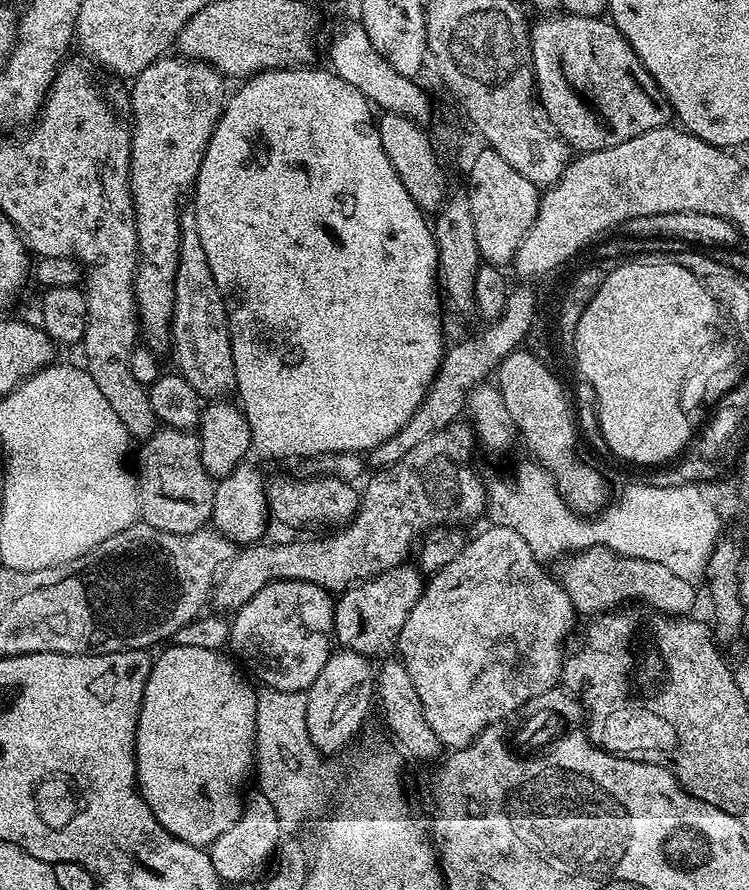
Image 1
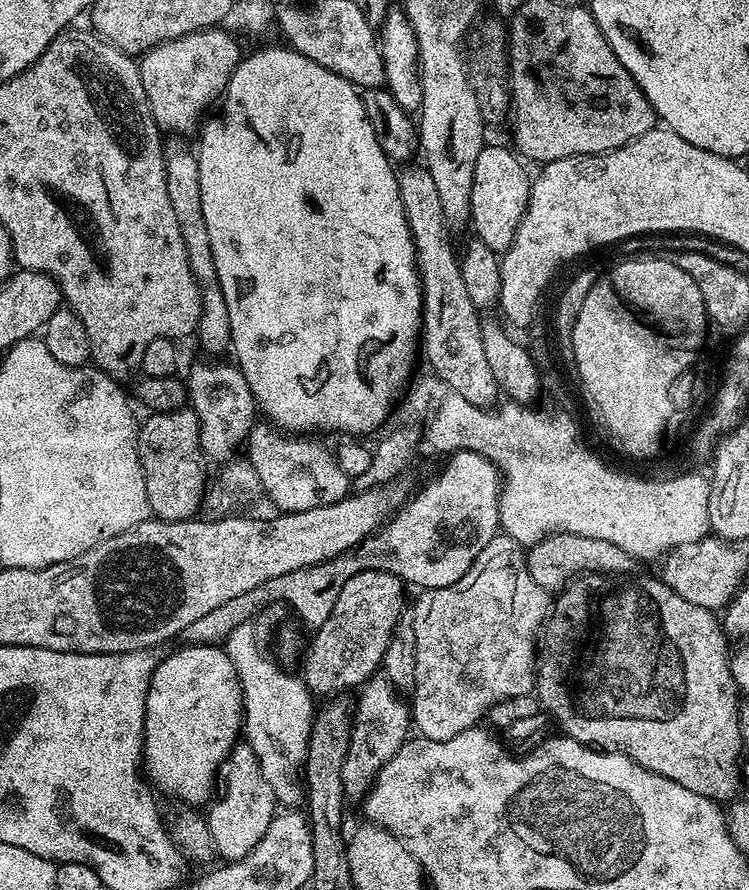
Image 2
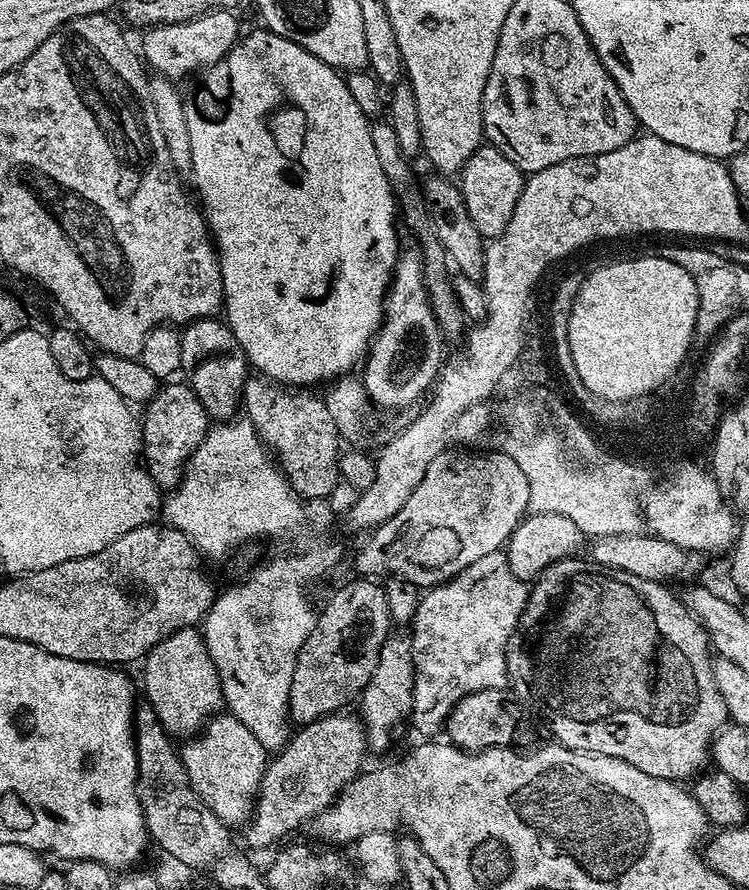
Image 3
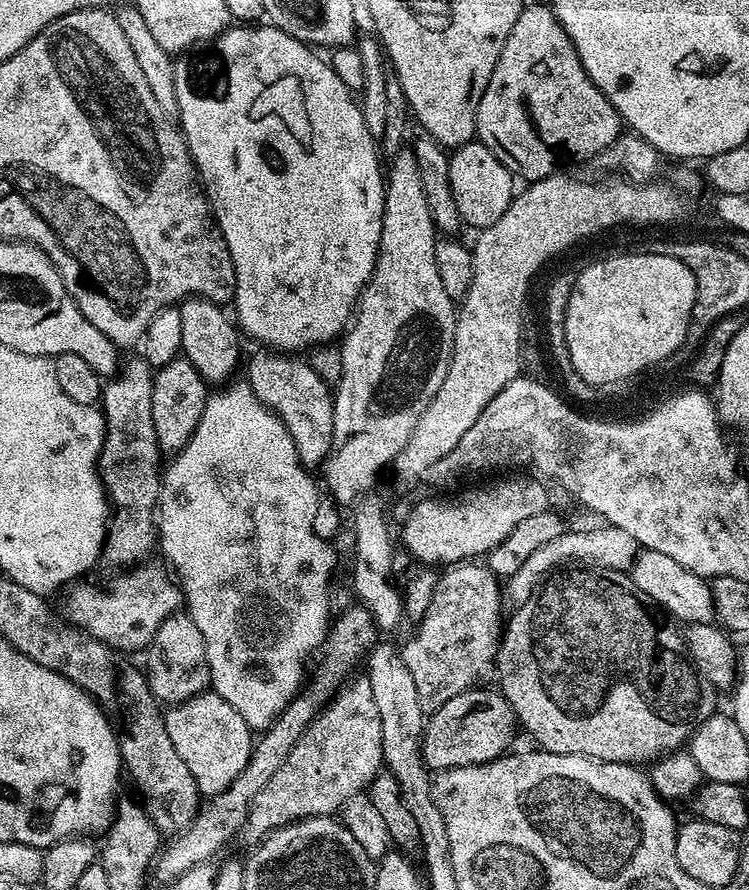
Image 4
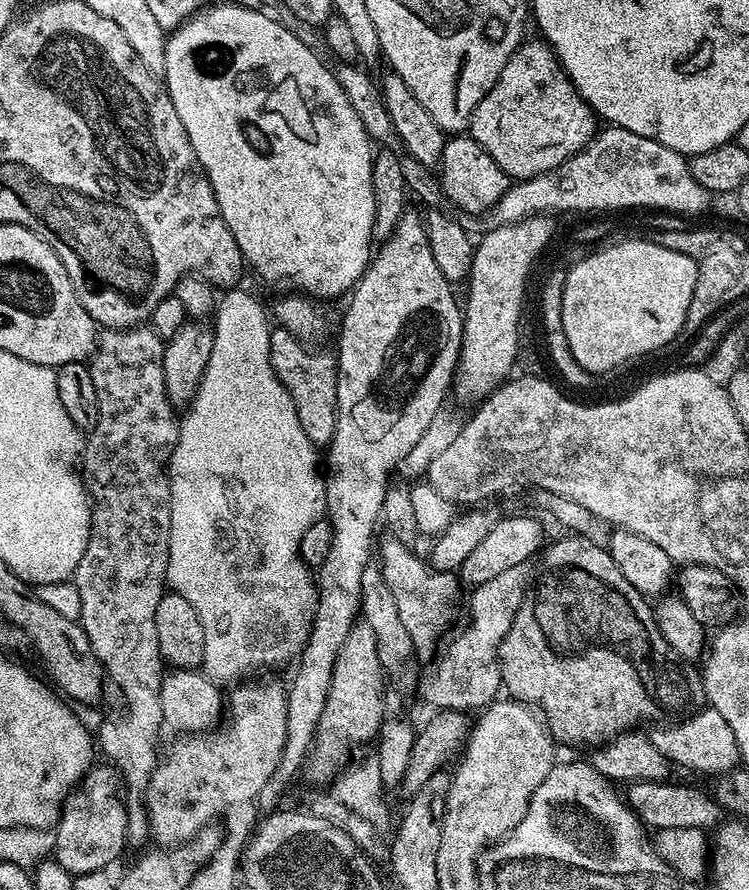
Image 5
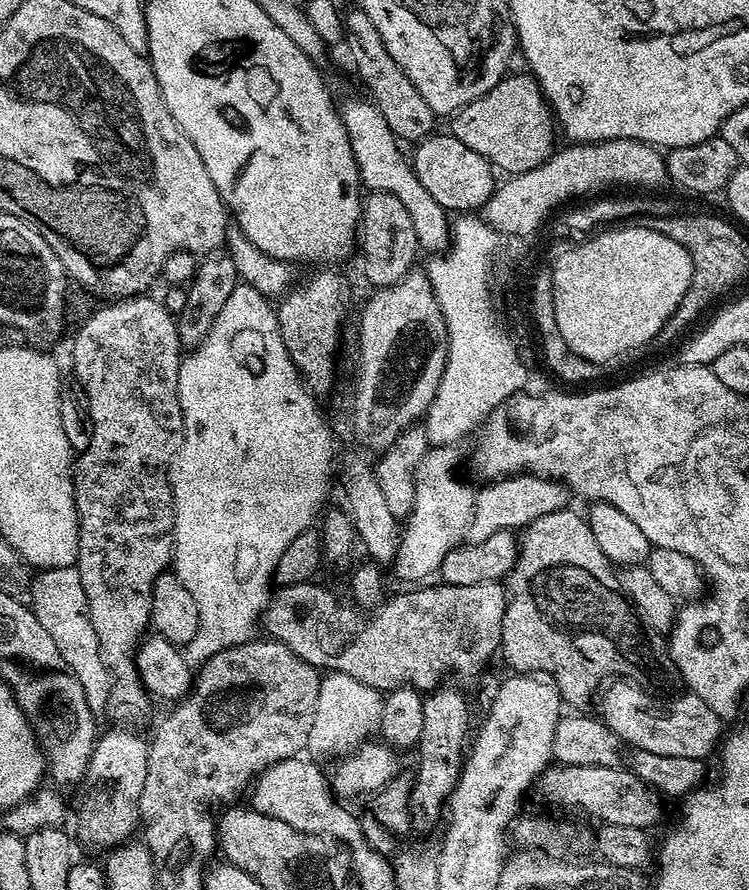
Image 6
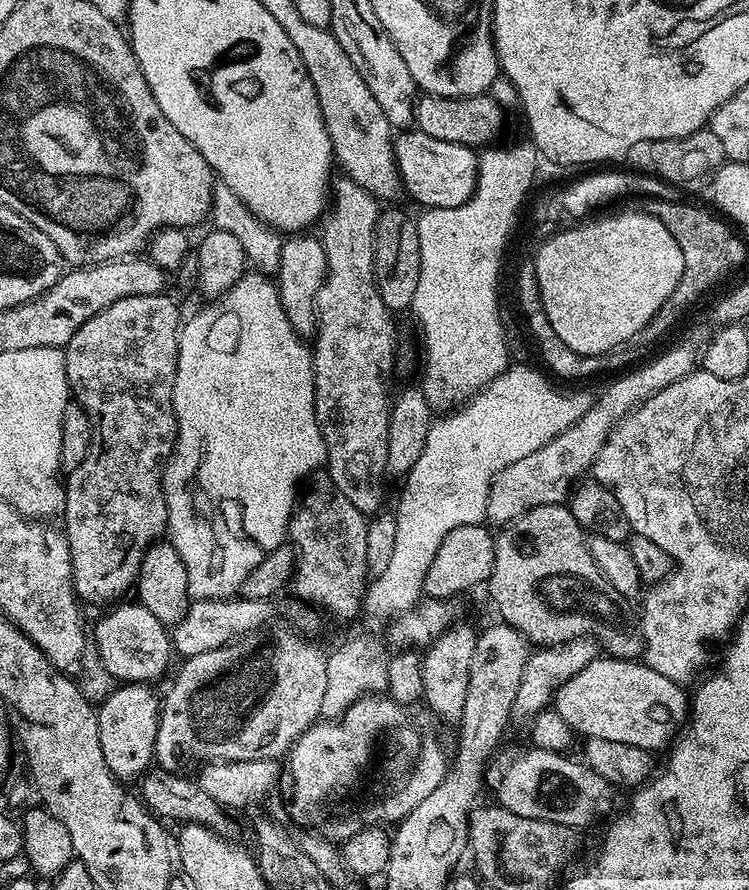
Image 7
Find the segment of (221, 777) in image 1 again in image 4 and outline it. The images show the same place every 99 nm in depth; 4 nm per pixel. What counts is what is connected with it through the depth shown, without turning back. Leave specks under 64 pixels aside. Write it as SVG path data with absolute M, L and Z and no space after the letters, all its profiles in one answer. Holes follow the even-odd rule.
M187 611L177 612L175 616L166 618L162 626L158 626L158 634L154 634L152 643L146 649L146 655L148 655L148 668L146 667L148 685L157 700L165 705L180 704L209 687L204 635L202 630L198 630L198 626Z

